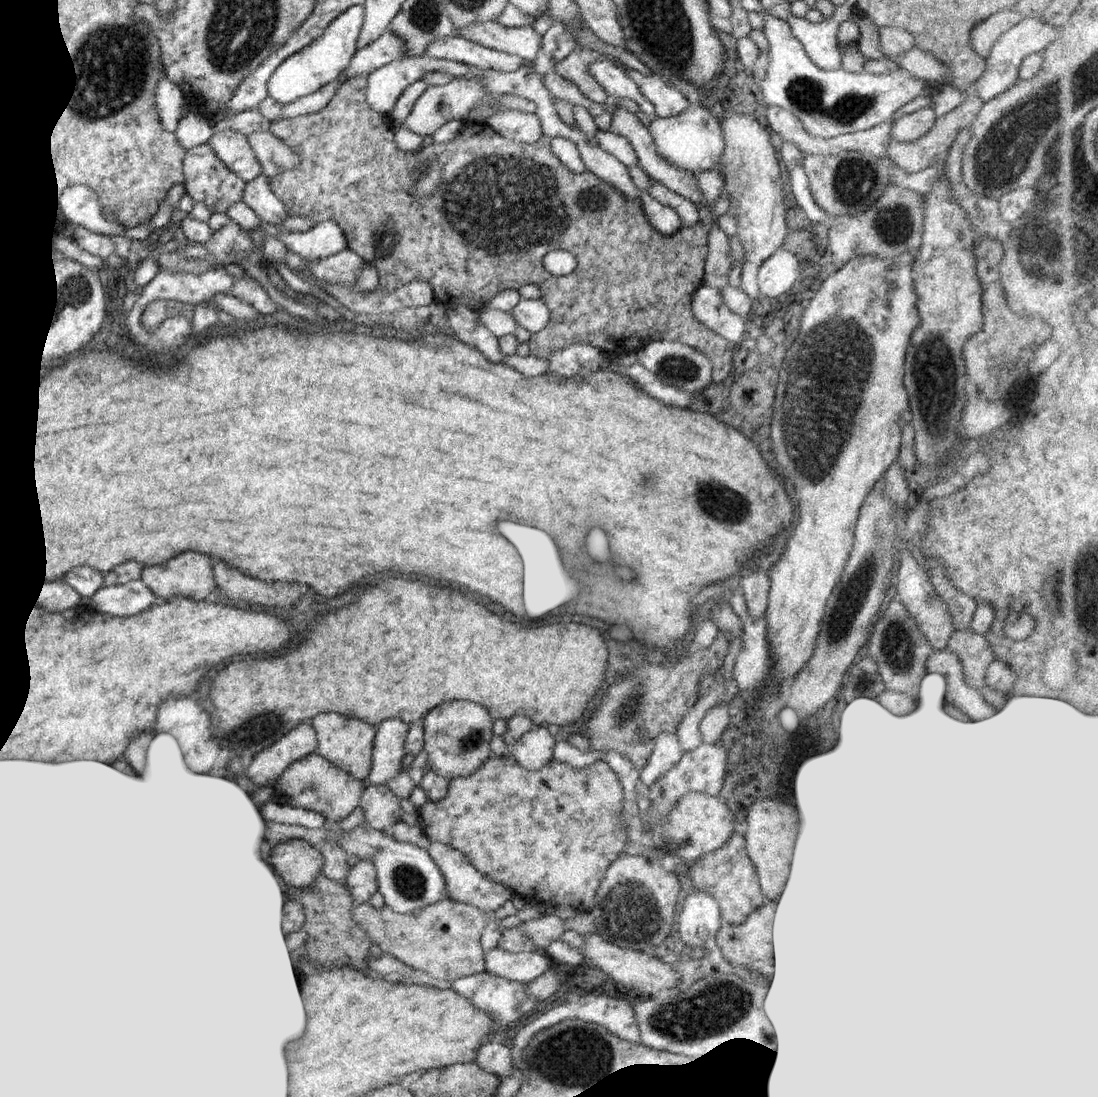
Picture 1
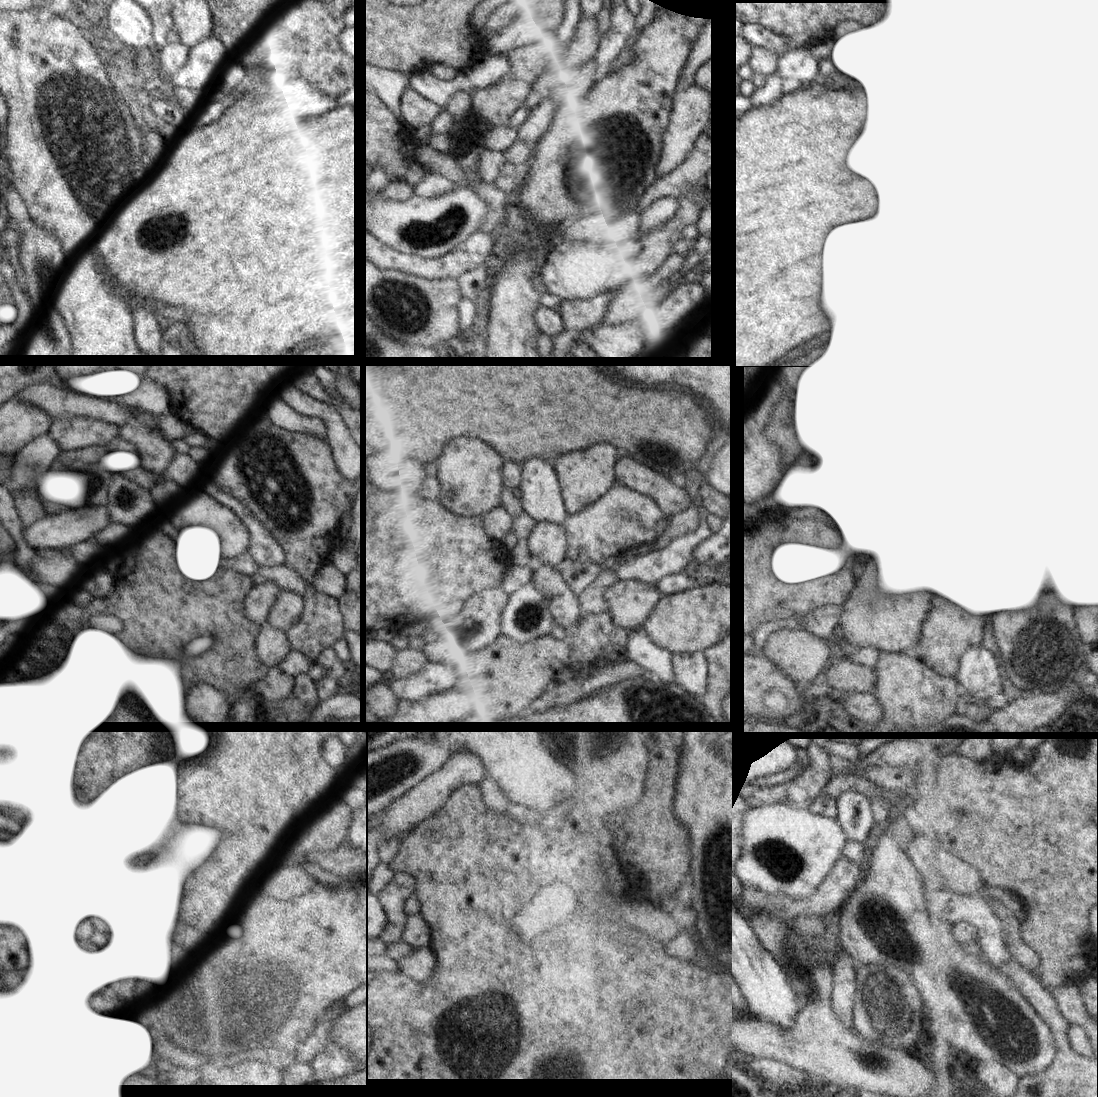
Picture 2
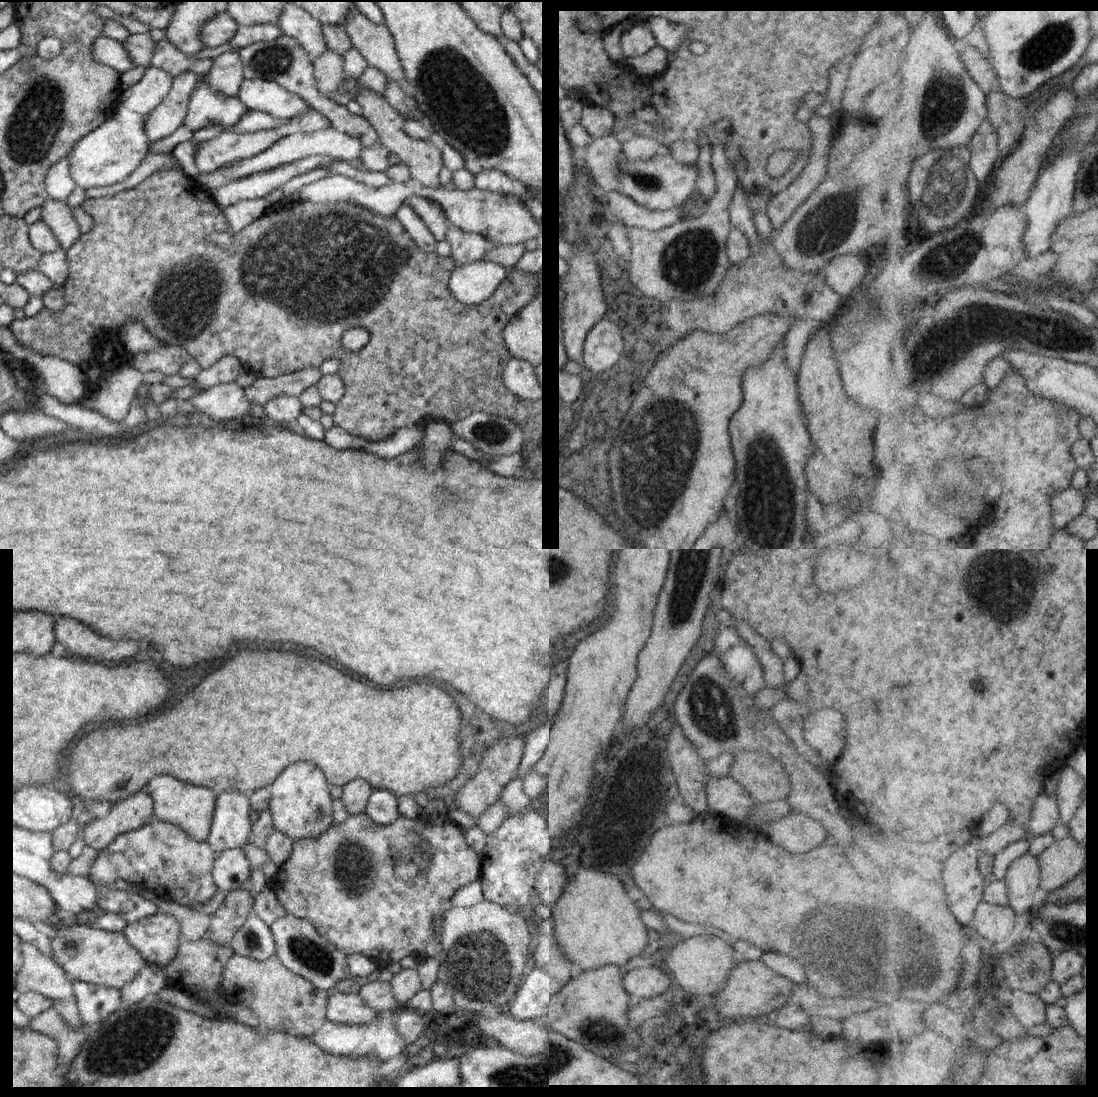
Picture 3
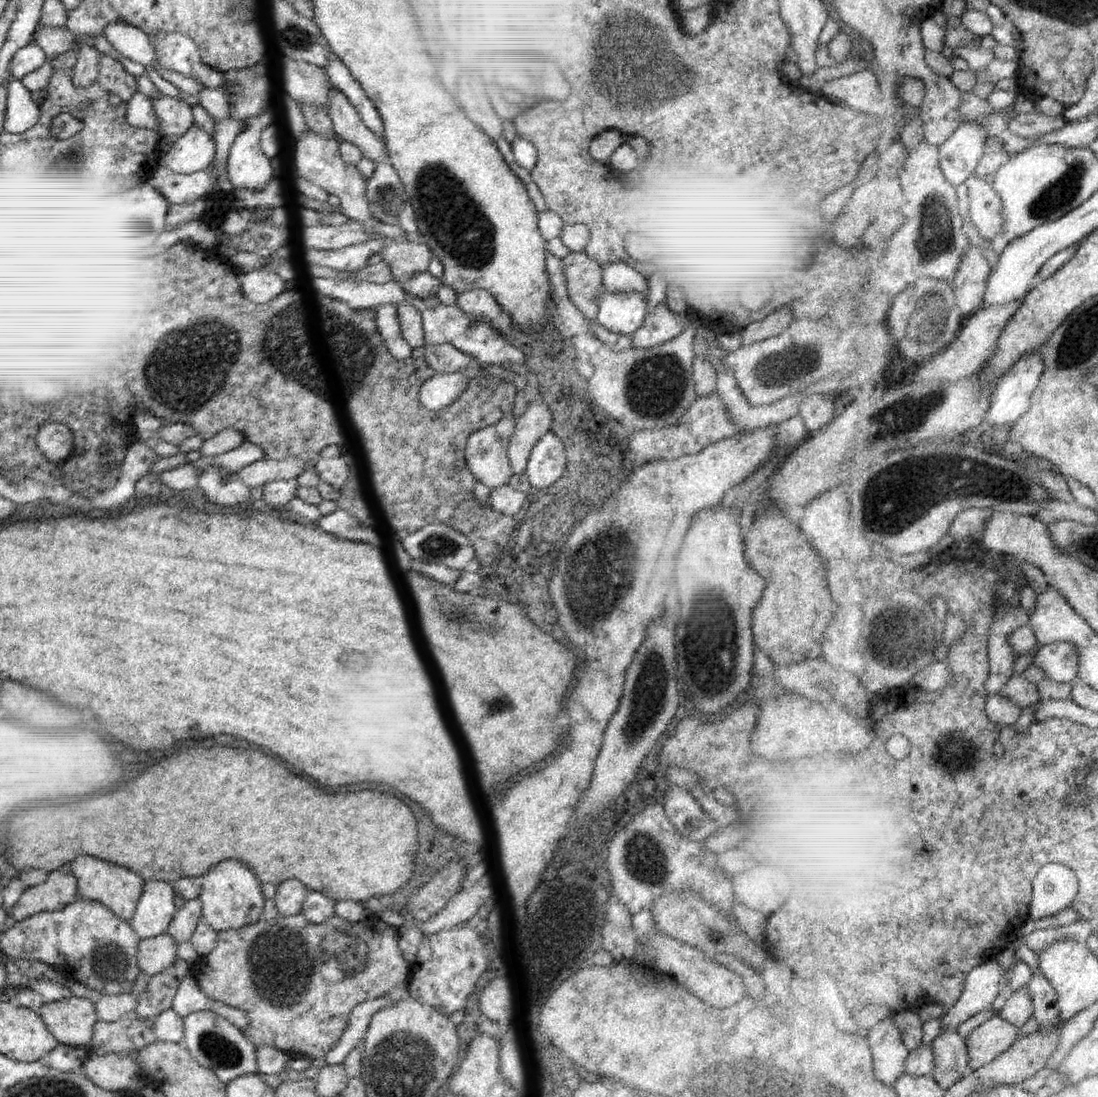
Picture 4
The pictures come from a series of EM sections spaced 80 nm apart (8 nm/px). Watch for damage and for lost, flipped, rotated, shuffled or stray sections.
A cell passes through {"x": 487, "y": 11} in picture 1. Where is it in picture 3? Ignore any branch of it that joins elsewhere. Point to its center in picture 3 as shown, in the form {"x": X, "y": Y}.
{"x": 282, "y": 61}

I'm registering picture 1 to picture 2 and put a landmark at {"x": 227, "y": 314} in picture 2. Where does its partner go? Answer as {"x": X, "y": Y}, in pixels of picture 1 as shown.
{"x": 670, "y": 592}

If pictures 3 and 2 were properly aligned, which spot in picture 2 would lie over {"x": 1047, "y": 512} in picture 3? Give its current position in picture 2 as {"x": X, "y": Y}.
{"x": 445, "y": 941}

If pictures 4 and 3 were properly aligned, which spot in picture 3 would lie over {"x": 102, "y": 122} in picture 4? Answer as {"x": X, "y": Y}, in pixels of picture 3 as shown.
{"x": 64, "y": 63}

